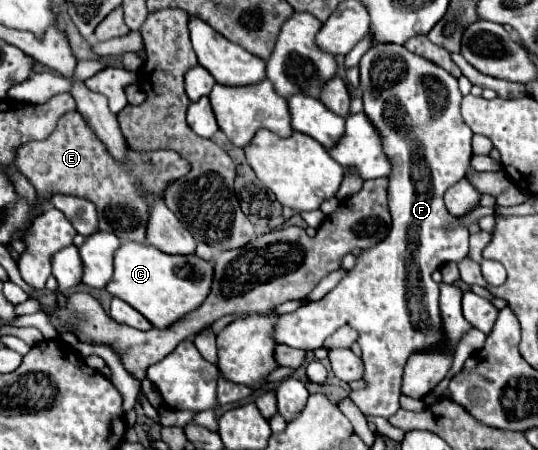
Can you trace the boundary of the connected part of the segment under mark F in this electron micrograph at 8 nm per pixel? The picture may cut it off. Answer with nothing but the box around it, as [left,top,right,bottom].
[273,45,471,419]

